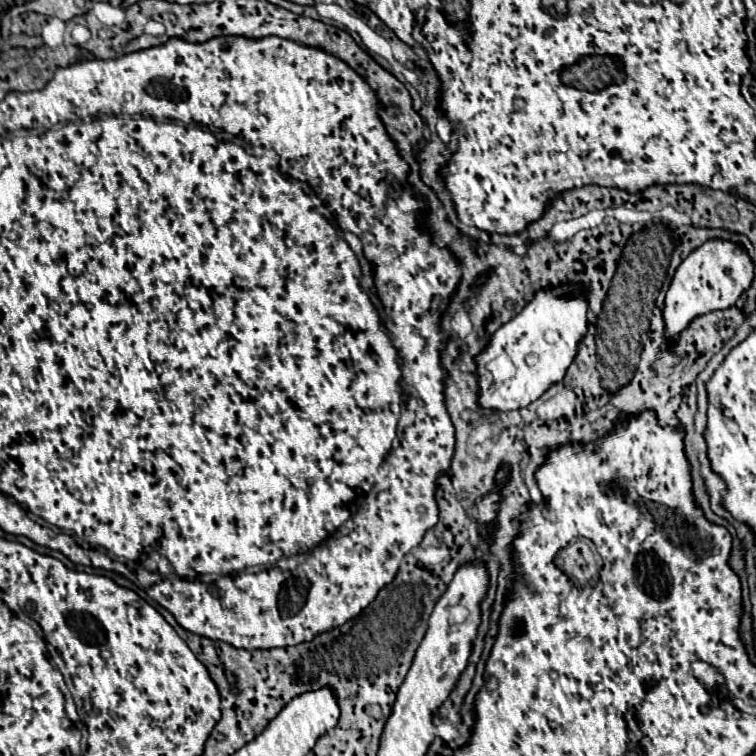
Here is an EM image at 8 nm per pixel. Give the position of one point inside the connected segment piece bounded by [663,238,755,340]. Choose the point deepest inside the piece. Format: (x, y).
(712, 277)

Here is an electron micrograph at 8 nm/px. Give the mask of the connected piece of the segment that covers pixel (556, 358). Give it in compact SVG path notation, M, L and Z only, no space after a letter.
M581 282L547 286L535 294L523 312L491 336L485 352L477 356L481 378L479 404L483 408L501 412L525 408L565 378L565 372L587 334L587 296L589 290Z

